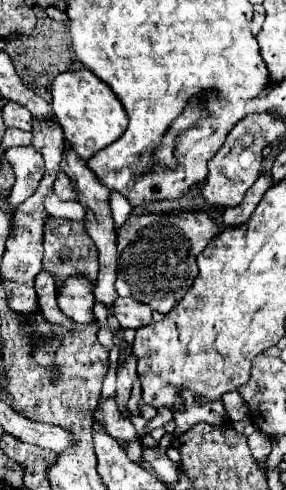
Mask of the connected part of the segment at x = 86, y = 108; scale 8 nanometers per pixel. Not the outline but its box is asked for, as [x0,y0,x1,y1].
[51,67,129,161]

